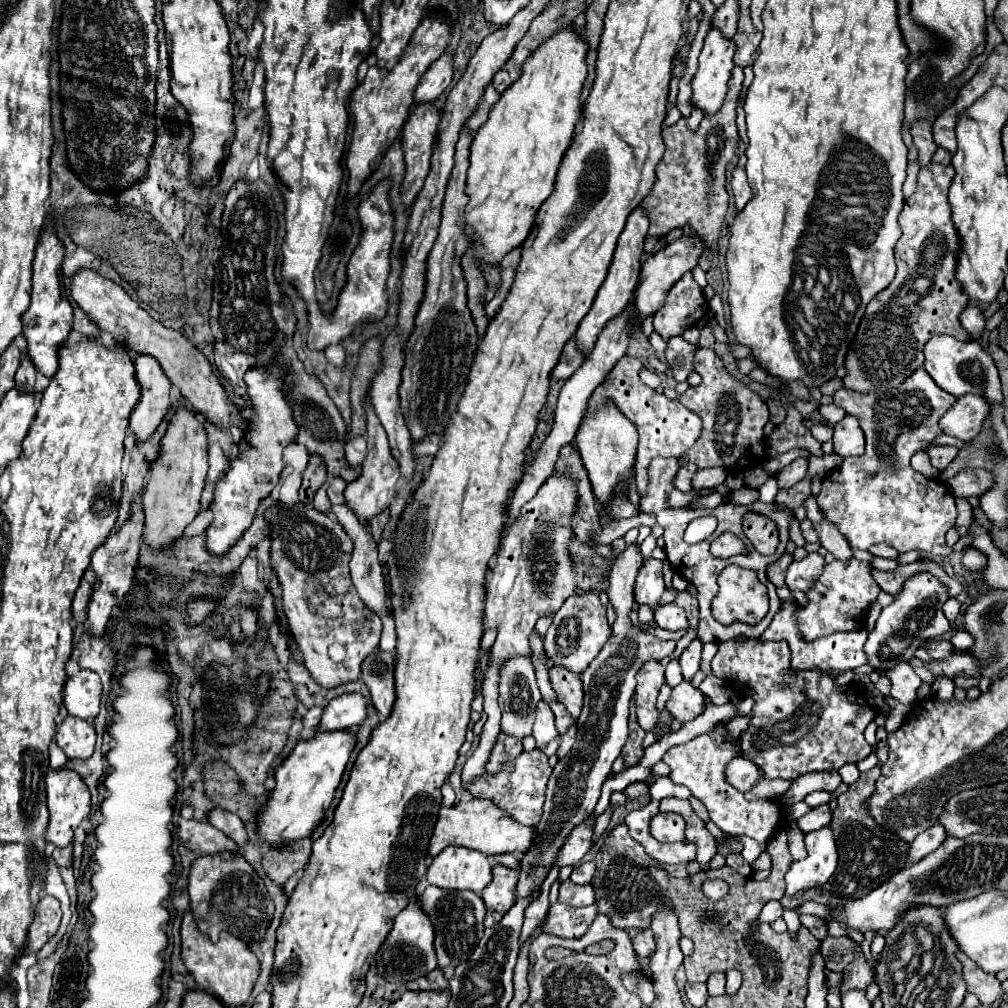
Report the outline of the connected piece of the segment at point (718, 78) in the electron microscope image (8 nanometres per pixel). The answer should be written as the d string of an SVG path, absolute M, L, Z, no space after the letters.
M710 30L704 38L704 48L698 58L698 70L692 78L690 104L704 114L716 114L724 102L730 72L734 68L732 56L736 44L726 40L722 32Z

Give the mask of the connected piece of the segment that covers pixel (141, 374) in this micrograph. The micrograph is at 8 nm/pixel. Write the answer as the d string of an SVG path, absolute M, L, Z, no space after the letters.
M136 356L134 366L138 384L142 386L142 396L130 416L130 430L136 444L142 444L154 434L170 410L172 384L162 376L162 368L158 368L158 362L150 360L150 356Z

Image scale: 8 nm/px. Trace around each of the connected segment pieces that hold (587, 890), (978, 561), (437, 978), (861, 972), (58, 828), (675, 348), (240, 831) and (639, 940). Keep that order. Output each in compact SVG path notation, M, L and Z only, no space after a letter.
M564 880L560 884L558 900L570 906L588 906L588 904L594 904L594 888L590 884L578 886L572 880Z
M968 548L960 562L970 572L984 572L984 568L986 568L986 554L976 550L976 548Z
M436 968L434 972L426 974L422 980L414 980L408 984L408 990L444 990L448 992L448 980L444 978L444 972Z
M856 956L846 968L844 968L844 986L842 986L842 992L848 992L848 990L866 990L866 986L870 982L874 982L874 972L872 972L872 966L866 962L864 956Z
M52 770L46 776L46 798L50 822L46 828L46 842L52 842L56 848L64 848L72 842L76 826L90 814L90 792L84 780L72 770Z
M682 336L678 338L670 338L666 340L668 348L666 348L666 362L672 370L672 376L676 382L684 382L686 376L692 372L692 364L694 364L694 352L698 350L698 346L688 344Z
M212 808L208 812L208 822L218 828L220 832L224 832L230 840L234 840L238 846L246 844L246 828L242 824L242 820L228 812L228 810L222 810L222 808Z
M646 928L646 930L640 930L634 938L632 938L632 944L634 944L634 952L642 958L650 958L656 950L656 942L654 942L654 934Z

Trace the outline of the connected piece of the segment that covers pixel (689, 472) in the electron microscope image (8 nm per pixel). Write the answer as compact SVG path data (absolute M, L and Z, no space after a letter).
M692 464L686 466L686 468L680 468L680 470L676 472L676 476L674 476L674 488L682 490L682 492L690 492L690 490L692 490L690 480L692 480L692 476L694 476L696 470L698 470L698 468L694 468Z

